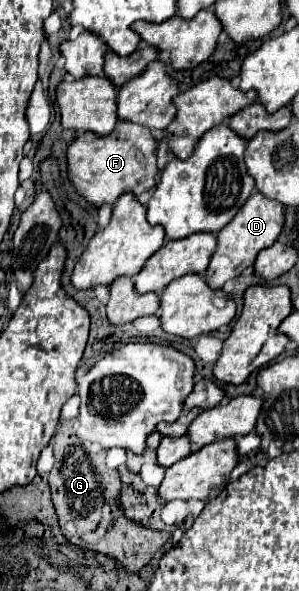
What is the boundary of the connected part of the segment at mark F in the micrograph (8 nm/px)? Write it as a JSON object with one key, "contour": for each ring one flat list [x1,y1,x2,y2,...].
{"contour":[[118,122,108,136,84,132,66,150,68,178,78,196,96,208,102,204,114,204,124,192,140,196,156,186,156,150,158,142,152,132,134,122]]}

